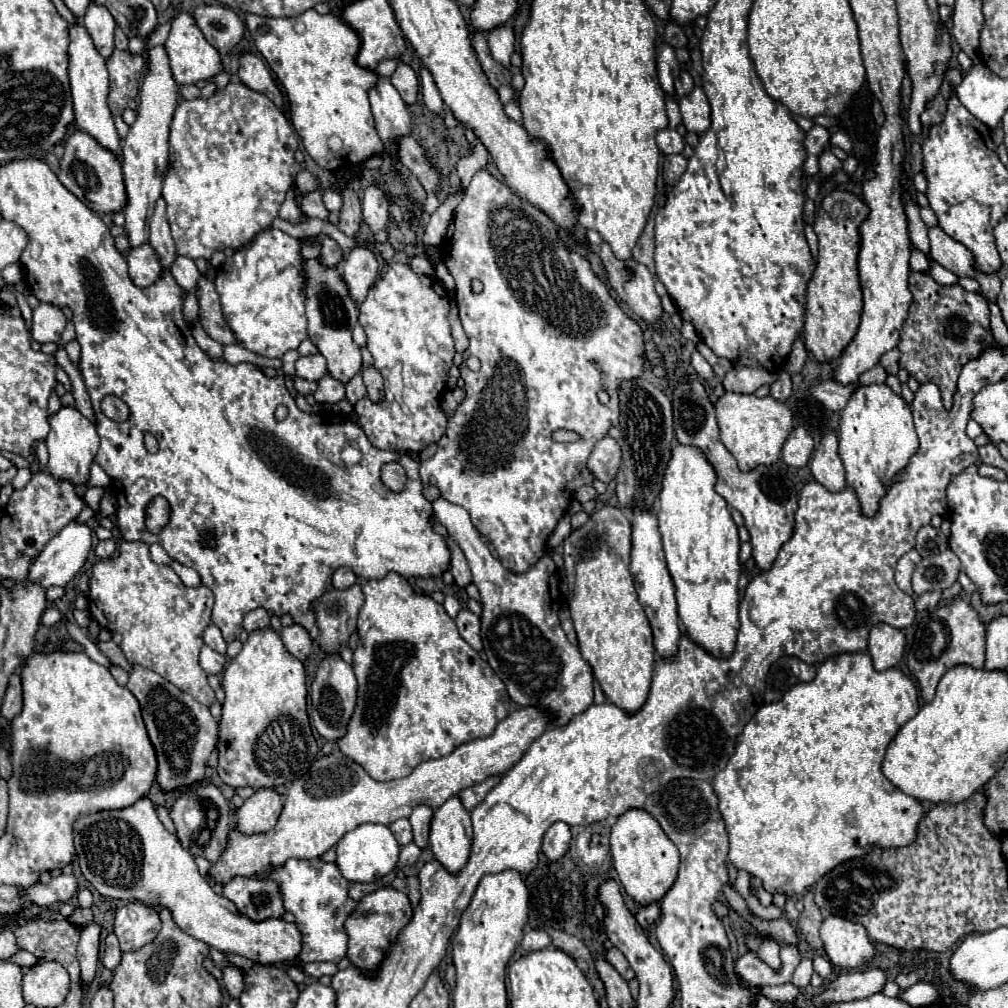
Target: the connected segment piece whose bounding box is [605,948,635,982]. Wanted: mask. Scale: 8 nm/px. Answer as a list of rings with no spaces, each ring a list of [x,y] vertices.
[[[613,948],[613,950],[609,950],[607,952],[607,956],[605,956],[605,960],[621,974],[621,978],[623,980],[627,980],[627,982],[631,982],[633,978],[635,978],[635,972],[631,970],[631,966],[629,966],[629,962],[627,962],[627,958],[617,950],[617,948]]]

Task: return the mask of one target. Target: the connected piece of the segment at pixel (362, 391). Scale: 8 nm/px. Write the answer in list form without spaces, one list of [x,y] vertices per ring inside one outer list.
[[[355,374],[349,382],[347,382],[347,400],[349,400],[349,404],[355,404],[357,400],[361,400],[361,398],[365,398],[367,396],[367,388],[365,388],[365,384],[363,384],[363,380],[361,380],[361,374]]]

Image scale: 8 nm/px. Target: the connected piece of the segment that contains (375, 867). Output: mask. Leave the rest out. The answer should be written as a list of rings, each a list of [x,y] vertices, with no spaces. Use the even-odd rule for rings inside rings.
[[[361,824],[347,832],[337,844],[337,866],[349,882],[375,882],[387,876],[399,860],[399,844],[383,824]]]

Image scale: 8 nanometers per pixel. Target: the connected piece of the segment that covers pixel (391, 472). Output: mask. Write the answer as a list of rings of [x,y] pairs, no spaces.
[[[389,462],[387,466],[383,466],[381,470],[381,478],[383,478],[383,484],[389,488],[389,490],[403,490],[405,482],[407,482],[407,476],[405,476],[405,470],[399,462]]]

